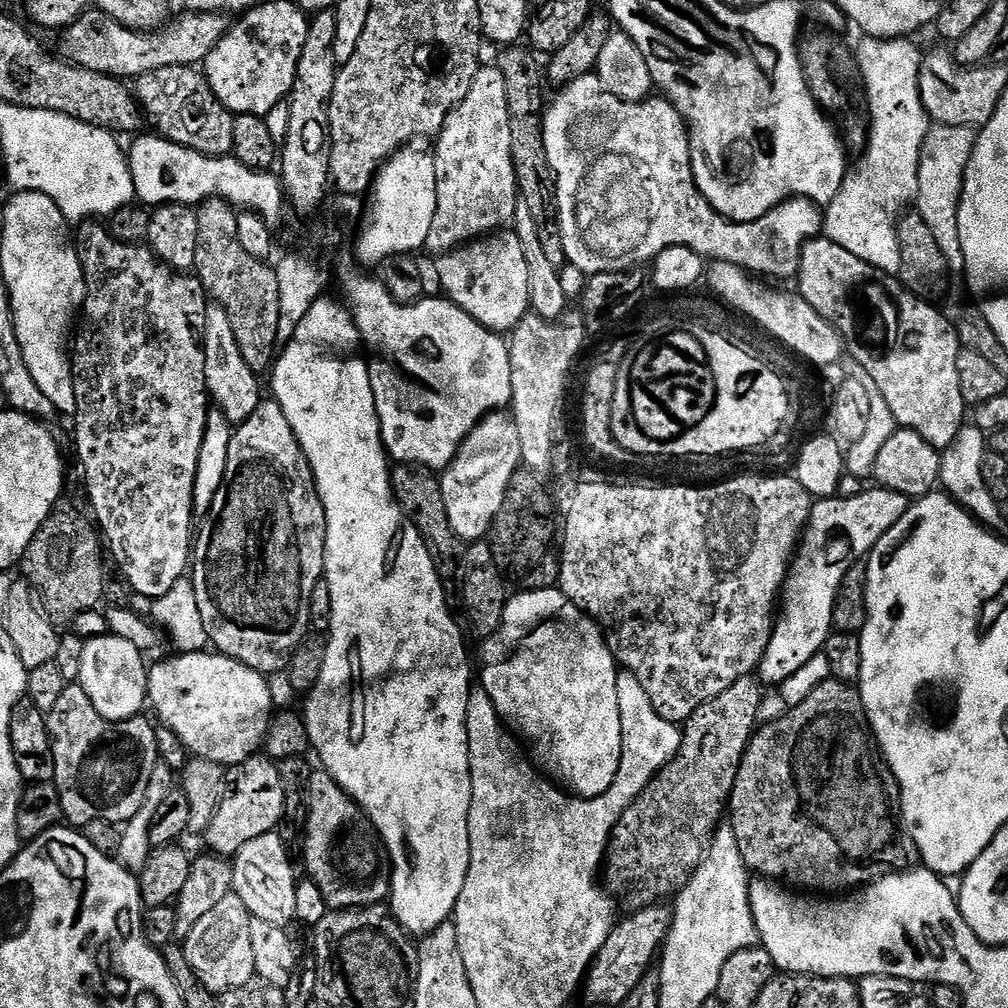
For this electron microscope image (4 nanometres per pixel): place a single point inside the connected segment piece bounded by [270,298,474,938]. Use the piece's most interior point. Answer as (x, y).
(387, 718)

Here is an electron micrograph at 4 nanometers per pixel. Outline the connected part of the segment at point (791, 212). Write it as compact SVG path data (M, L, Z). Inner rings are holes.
M595 74L580 76L563 85L559 92L560 97L553 104L551 101L544 113L546 150L550 150L550 154L570 152L564 150L564 146L568 146L566 128L574 128L574 134L584 134L588 150L592 148L592 154L588 154L590 158L584 166L584 170L588 168L590 176L586 186L592 184L592 190L586 190L586 186L576 188L576 184L564 184L564 198L572 202L572 208L556 210L560 218L572 218L568 232L560 232L567 263L578 266L578 270L582 270L588 276L599 272L627 272L640 266L636 264L647 265L670 246L686 246L709 261L730 262L749 274L761 272L764 276L797 275L801 248L809 240L817 239L821 235L824 226L821 205L813 200L799 198L784 200L762 218L754 222L736 224L727 220L725 216L719 216L698 190L692 169L692 143L688 141L688 125L669 100L649 98L638 104L619 100L601 86ZM576 230L586 230L586 234L578 238Z

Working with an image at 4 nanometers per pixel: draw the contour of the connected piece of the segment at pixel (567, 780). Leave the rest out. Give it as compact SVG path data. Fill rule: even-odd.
M559 587L536 588L533 592L524 591L528 590L517 591L520 593L517 596L513 595L509 599L504 606L500 629L493 636L489 636L487 640L483 641L484 665L481 668L479 665L478 680L486 690L486 694L490 694L490 702L494 702L494 710L501 720L526 745L527 755L530 757L533 765L545 777L551 778L557 785L567 789L569 793L586 800L593 800L596 796L606 794L606 790L610 790L610 786L618 774L618 766L622 758L622 722L618 714L618 686L616 685L618 665L616 658L608 648L608 641L605 640L600 625L591 616L580 611L568 601Z

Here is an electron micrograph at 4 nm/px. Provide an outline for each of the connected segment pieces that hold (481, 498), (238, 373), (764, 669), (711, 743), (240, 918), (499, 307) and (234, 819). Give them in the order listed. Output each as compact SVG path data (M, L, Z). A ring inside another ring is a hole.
M497 410L481 420L479 426L462 442L458 454L443 469L439 477L442 486L442 498L446 502L446 514L450 518L450 526L454 534L465 542L480 542L491 530L492 524L497 523L500 512L504 509L504 500L508 497L510 478L521 467L519 452L518 430L515 429L515 422L507 411Z
M209 306L206 310L206 327L202 337L204 365L206 366L206 386L211 403L226 416L228 423L241 424L262 402L258 373L246 366L242 350L238 350L238 338L234 338L234 326L226 318L226 310Z
M879 486L869 487L862 494L858 494L858 498L820 498L813 503L812 513L808 515L808 523L804 525L792 563L788 566L788 578L782 589L784 613L775 617L772 637L766 646L764 657L760 660L758 676L765 685L779 686L795 676L806 663L821 655L824 643L834 631L832 611L836 608L836 595L839 594L852 564L859 560L861 563L867 557L872 547L882 538L882 534L886 534L886 530L890 530L890 526L894 526L894 522L898 522L902 514L906 514L909 503L909 497Z
M755 675L743 676L738 678L738 682L734 682L734 686L726 686L726 690L718 694L718 698L710 698L710 702L698 706L698 710L694 710L692 717L683 725L676 757L648 785L647 790L636 797L636 801L621 814L619 822L610 830L602 876L613 889L621 888L622 891L629 892L633 905L647 906L675 897L696 873L697 861L684 860L684 819L688 816L688 832L696 836L697 853L707 852L716 829L721 827L728 797L732 794L740 769L740 759L744 757L752 733L758 727L756 715L761 695L761 681Z
M233 894L222 898L222 902L218 902L218 906L210 910L210 914L202 917L198 926L194 926L194 930L190 930L188 937L182 941L186 962L190 962L202 986L206 986L211 992L223 994L253 983L256 976L254 946L250 942L253 919L242 898Z
M497 231L443 253L437 260L440 261L436 264L436 276L444 287L443 295L462 310L466 310L466 314L470 314L470 318L474 318L483 328L490 328L501 334L511 333L516 324L530 312L529 267L516 231Z
M253 758L235 765L236 781L230 784L231 791L217 806L206 833L208 844L212 847L209 849L215 855L235 857L236 851L246 846L246 842L262 838L262 834L275 832L281 827L280 819L284 816L284 780L276 768L279 767L267 758Z

